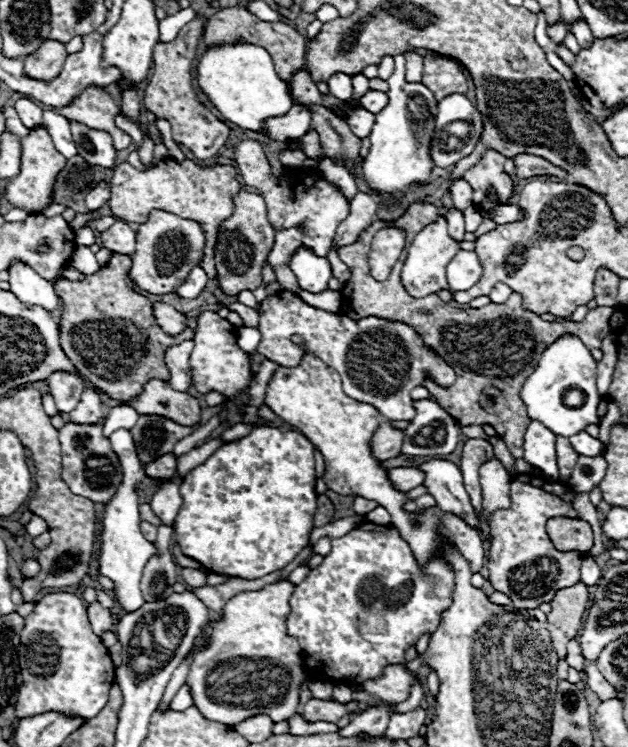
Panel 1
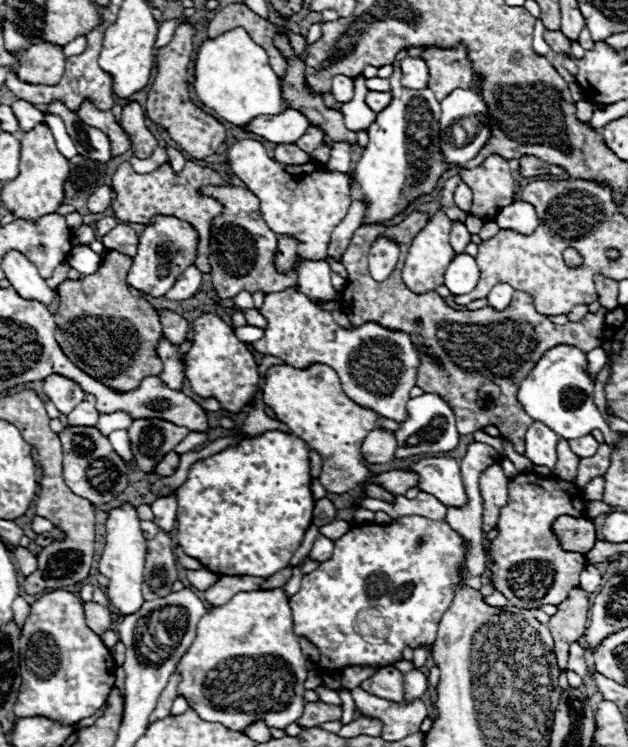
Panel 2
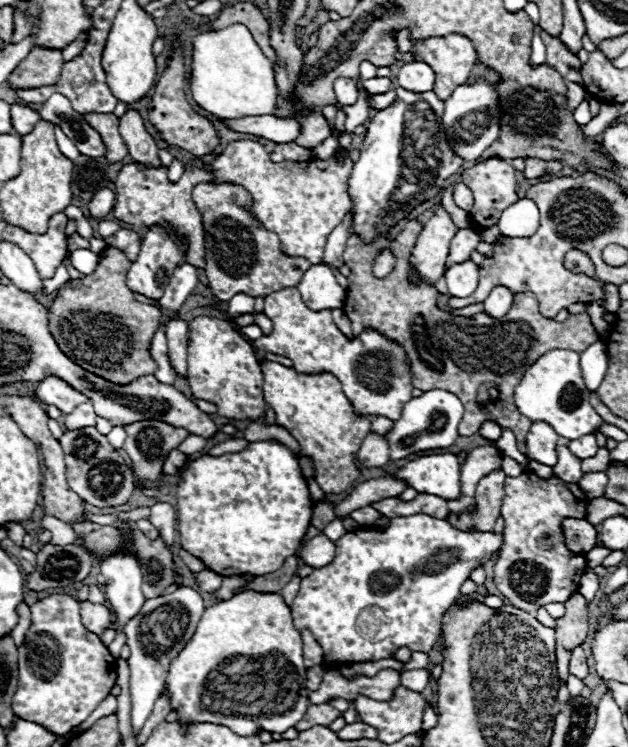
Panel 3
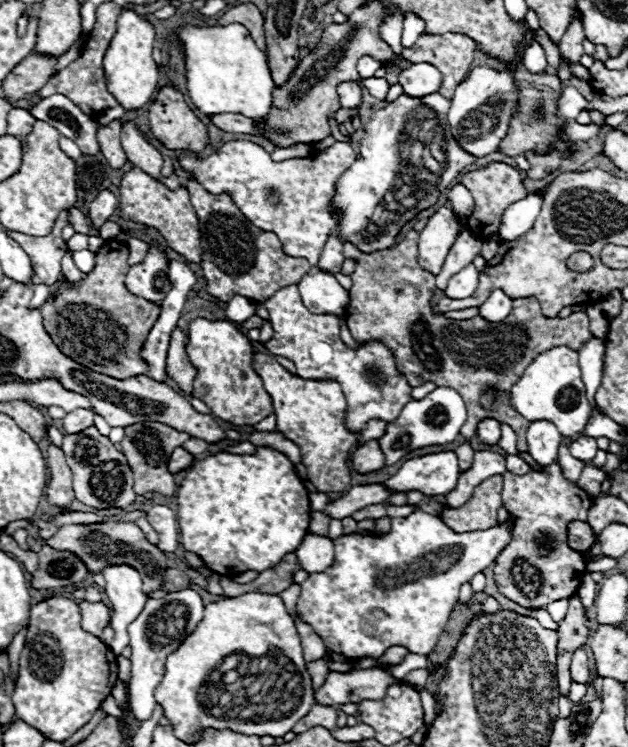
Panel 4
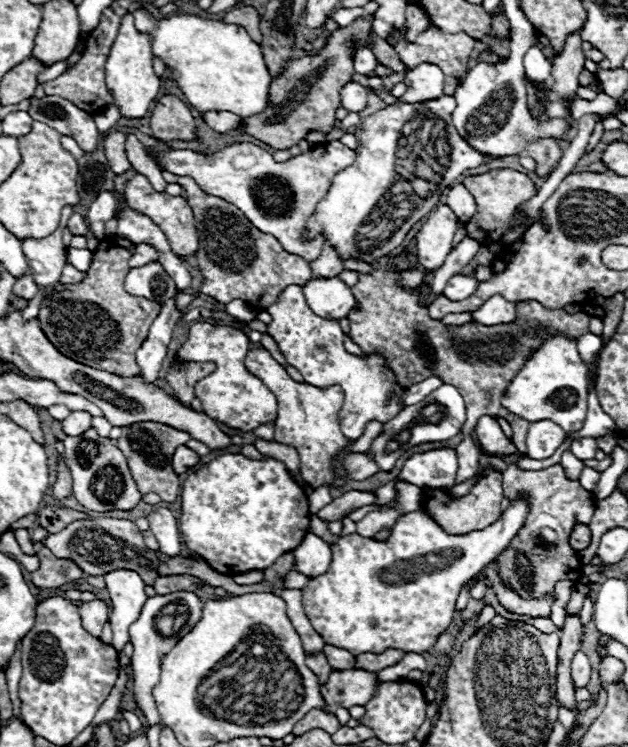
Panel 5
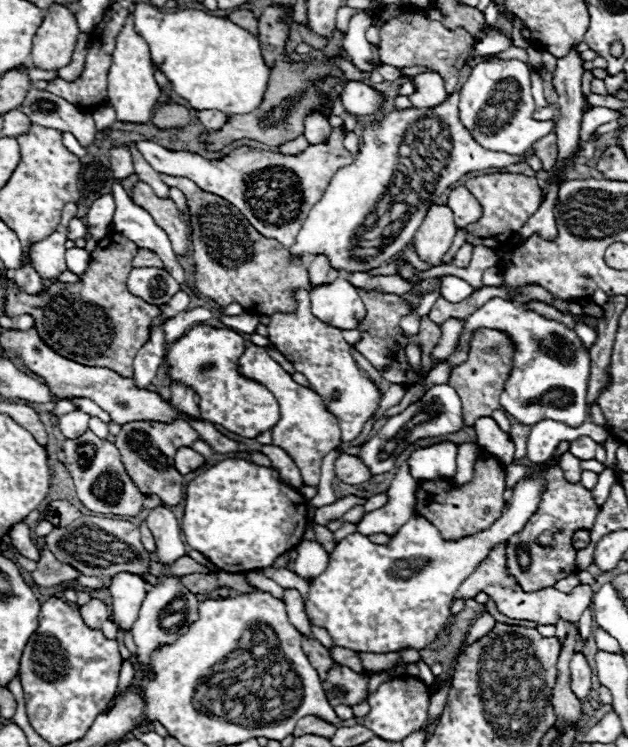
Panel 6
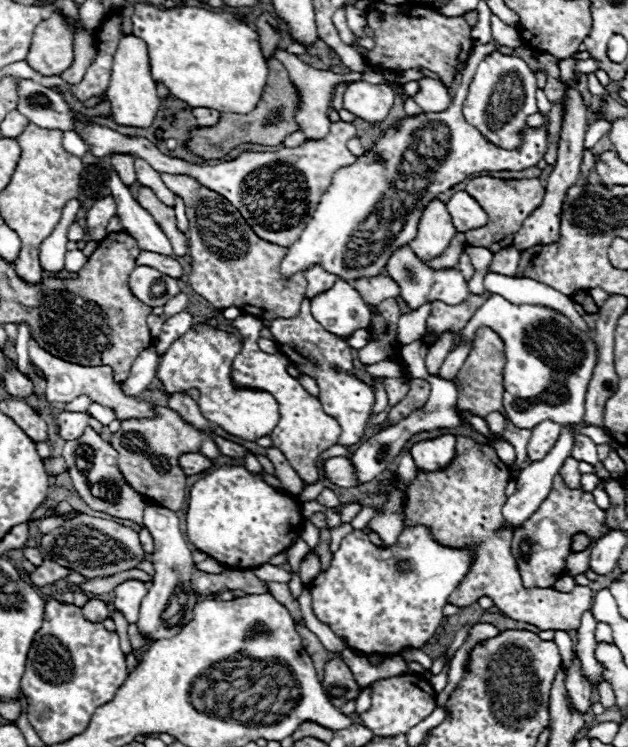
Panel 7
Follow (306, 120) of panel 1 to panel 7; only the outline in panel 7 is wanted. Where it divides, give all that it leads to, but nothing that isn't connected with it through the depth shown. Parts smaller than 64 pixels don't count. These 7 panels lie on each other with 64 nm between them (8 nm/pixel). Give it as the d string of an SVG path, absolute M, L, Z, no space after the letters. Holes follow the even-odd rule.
M192 108L192 114L194 114L198 126L212 126L220 120L220 112L210 110L210 108Z

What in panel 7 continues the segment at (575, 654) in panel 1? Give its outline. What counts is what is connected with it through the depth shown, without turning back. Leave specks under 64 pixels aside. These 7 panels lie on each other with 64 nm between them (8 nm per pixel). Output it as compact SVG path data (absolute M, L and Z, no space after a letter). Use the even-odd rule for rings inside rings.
M578 658L572 662L570 672L568 672L568 676L566 676L566 692L568 692L568 696L570 696L572 708L574 708L576 712L580 712L582 716L586 716L586 712L588 712L590 706L592 706L592 700L590 700L590 684L582 678Z

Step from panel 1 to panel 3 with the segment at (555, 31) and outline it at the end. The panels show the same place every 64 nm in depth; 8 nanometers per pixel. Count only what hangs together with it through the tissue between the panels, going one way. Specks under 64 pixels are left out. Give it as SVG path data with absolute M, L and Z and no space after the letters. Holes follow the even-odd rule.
M542 30L542 34L540 34L540 38L542 38L544 46L546 46L546 56L548 56L546 63L549 66L551 66L552 61L553 64L557 64L559 61L561 61L565 63L566 66L570 66L570 68L580 70L582 62L580 62L580 60L578 60L574 54L566 52L566 46L560 42L560 38L550 38L550 34L546 34L544 30Z

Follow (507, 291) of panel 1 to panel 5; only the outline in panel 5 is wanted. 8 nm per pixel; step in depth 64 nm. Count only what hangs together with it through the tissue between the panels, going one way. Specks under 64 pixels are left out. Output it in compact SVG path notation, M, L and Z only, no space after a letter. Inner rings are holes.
M492 296L478 310L472 312L472 320L486 326L510 324L510 322L516 322L516 306L514 302L504 300L502 296Z

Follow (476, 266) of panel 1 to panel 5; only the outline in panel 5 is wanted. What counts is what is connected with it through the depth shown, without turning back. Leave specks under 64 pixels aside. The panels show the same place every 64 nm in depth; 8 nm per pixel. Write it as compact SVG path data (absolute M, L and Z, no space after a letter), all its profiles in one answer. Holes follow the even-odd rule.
M456 274L456 276L452 276L452 278L448 280L448 284L446 284L446 288L444 288L444 296L446 296L448 300L460 302L460 300L472 296L472 294L476 292L476 288L478 288L478 280L476 280L476 278Z

